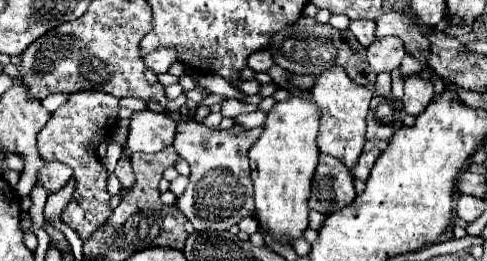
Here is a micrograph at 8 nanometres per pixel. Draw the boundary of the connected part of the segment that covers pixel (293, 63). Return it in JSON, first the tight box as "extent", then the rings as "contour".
{"extent":[268,17,376,85],"contour":[[[300,17],[300,21],[276,31],[268,43],[268,51],[276,65],[296,75],[320,75],[326,69],[340,65],[358,85],[372,85],[376,81],[376,73],[372,73],[366,61],[366,49],[356,41],[352,31],[334,29],[332,25],[318,23],[312,17]]]}

